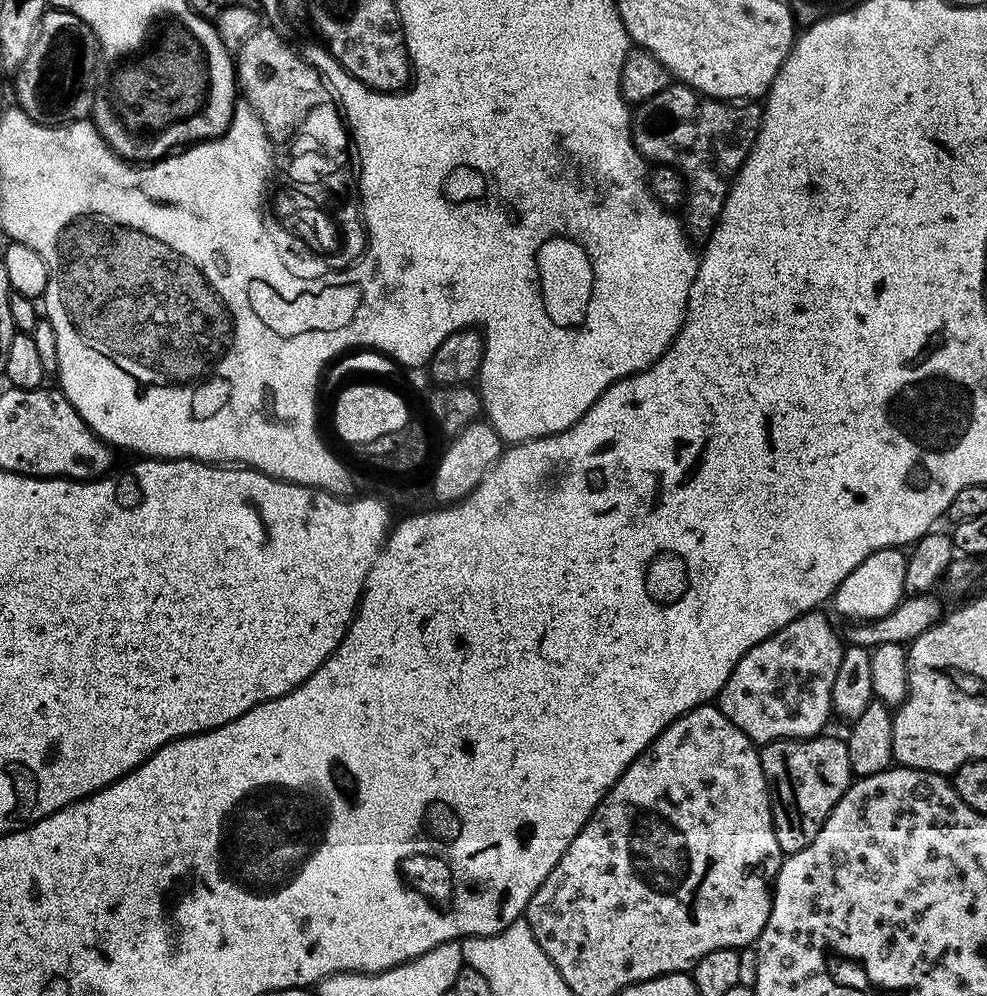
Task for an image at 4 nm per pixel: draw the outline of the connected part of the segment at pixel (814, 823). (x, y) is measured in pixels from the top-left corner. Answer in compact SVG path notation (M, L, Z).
M821 734L809 740L773 740L760 748L760 761L768 783L774 834L781 853L791 854L810 846L822 830L830 810L854 783L848 745L836 736Z

